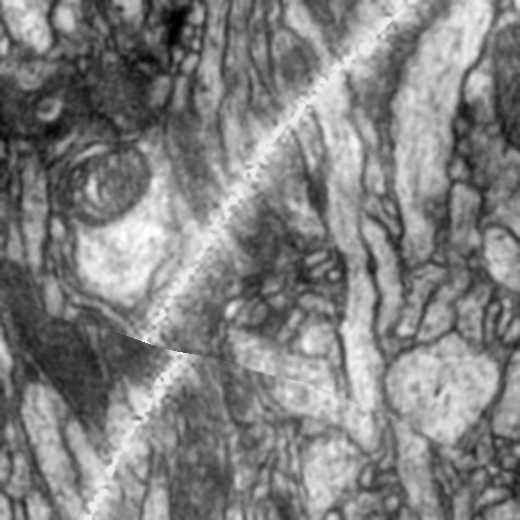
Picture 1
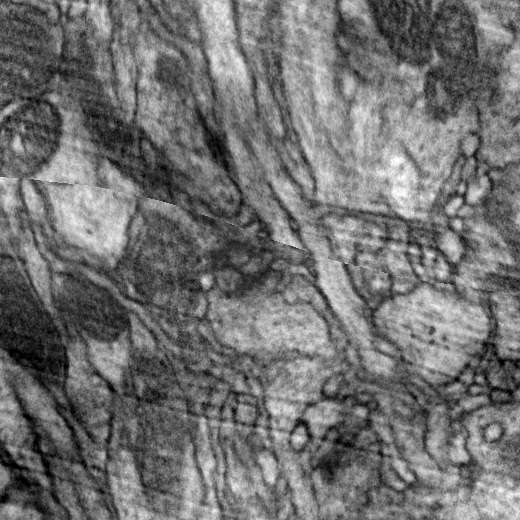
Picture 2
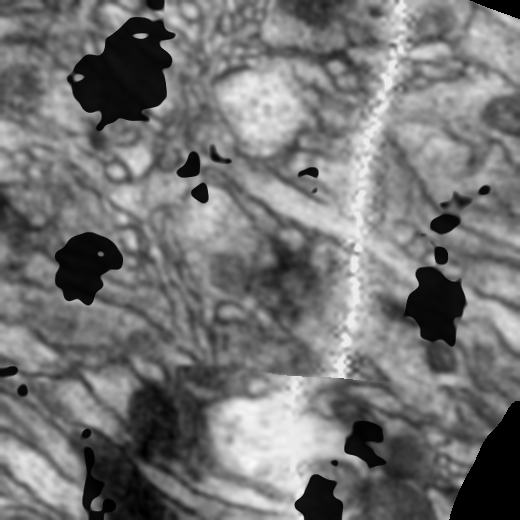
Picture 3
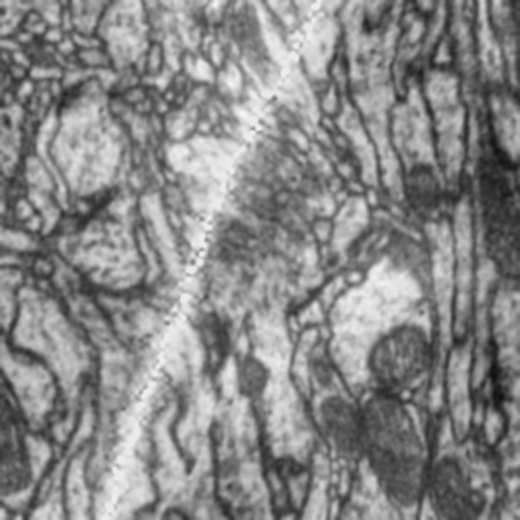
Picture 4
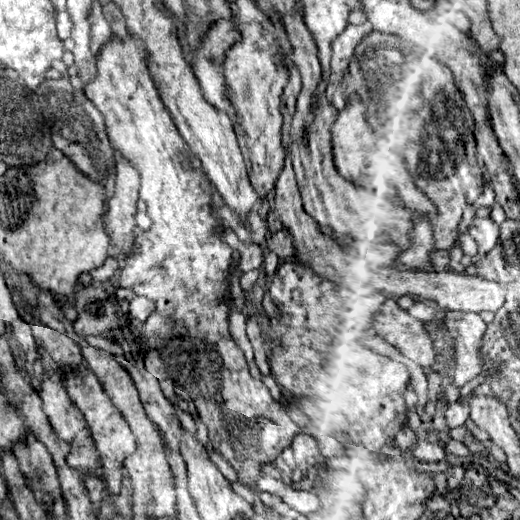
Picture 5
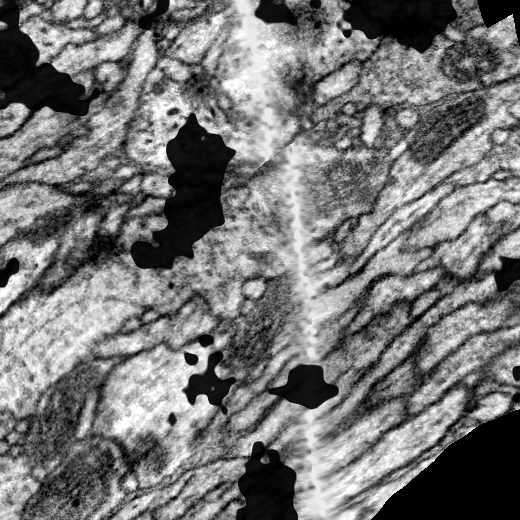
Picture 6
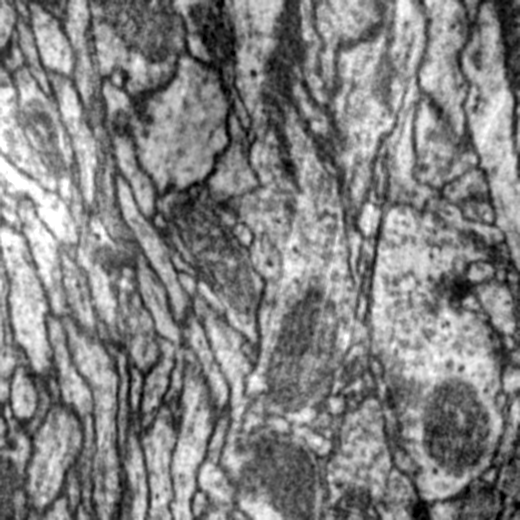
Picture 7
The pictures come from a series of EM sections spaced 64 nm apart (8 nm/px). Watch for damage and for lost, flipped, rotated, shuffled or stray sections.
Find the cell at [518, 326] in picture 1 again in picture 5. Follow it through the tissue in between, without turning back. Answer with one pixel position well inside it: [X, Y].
[419, 310]

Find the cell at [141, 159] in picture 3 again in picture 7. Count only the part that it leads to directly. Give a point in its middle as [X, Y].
[336, 405]

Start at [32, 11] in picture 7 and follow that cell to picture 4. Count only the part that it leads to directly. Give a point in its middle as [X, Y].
[457, 395]

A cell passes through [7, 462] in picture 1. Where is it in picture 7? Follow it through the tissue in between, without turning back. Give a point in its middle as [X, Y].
[2, 365]

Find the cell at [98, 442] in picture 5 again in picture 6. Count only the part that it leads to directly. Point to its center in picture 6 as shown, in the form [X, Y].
[383, 292]

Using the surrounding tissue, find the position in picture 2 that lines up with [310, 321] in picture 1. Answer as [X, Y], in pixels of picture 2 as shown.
[287, 280]

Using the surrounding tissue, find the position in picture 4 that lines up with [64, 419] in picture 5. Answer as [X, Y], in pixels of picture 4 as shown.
[448, 139]

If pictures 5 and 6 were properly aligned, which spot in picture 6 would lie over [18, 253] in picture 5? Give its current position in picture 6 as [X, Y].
[201, 431]

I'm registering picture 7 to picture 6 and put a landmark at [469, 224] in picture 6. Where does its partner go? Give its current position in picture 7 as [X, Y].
[168, 454]

